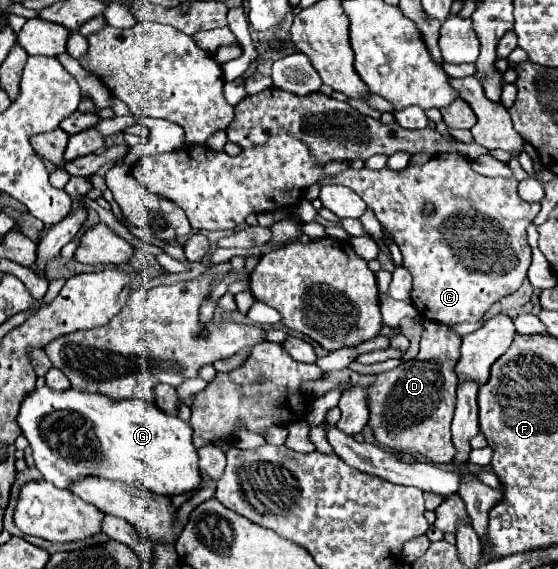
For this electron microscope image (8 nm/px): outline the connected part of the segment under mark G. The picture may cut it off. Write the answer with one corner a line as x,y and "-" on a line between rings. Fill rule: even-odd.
42,386
40,390
34,390
24,398
18,414
18,424
34,450
34,462
36,468
42,472
42,480
52,482
56,488
62,490
70,490
72,482
84,476
118,480
128,486
164,496
194,492
202,482
198,468
198,452
192,444
190,424
180,420
178,416
164,414
158,406
144,404
142,400
112,402
108,396
102,394
88,394
74,388
58,392

